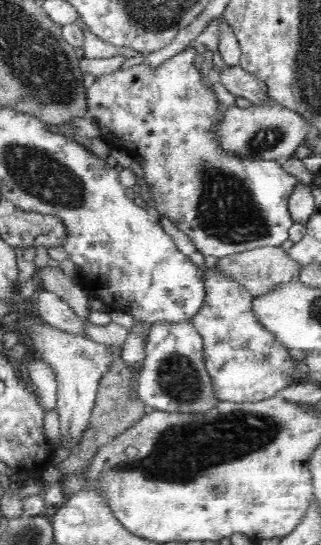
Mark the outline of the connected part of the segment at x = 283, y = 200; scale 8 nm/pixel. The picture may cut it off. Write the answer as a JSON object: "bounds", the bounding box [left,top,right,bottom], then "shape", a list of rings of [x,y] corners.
{"bounds":[88,46,297,259],"shape":[[[191,46],[176,54],[173,58],[168,58],[165,62],[161,62],[159,66],[151,67],[143,61],[139,65],[131,66],[131,68],[121,68],[105,74],[99,74],[95,77],[93,86],[88,90],[88,118],[93,119],[99,125],[102,140],[118,148],[125,149],[133,157],[137,158],[141,167],[143,167],[146,184],[151,186],[151,198],[155,202],[155,210],[161,214],[161,218],[162,216],[167,216],[171,222],[175,223],[177,228],[193,241],[194,246],[199,249],[201,254],[220,259],[264,246],[280,247],[283,242],[289,240],[289,230],[295,224],[288,209],[288,202],[291,193],[297,186],[297,177],[285,171],[281,161],[237,155],[237,152],[225,151],[223,146],[219,146],[219,140],[217,140],[217,134],[213,132],[213,128],[215,128],[215,124],[219,120],[223,120],[223,114],[219,110],[219,103],[221,102],[217,100],[215,90],[212,88],[213,78],[203,79],[199,68],[194,65],[195,54],[195,46]]]}

